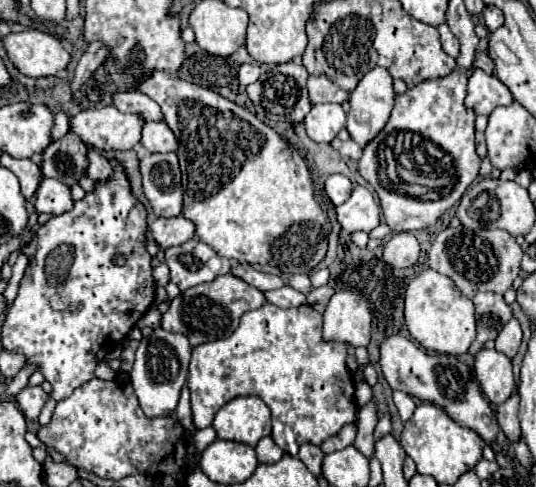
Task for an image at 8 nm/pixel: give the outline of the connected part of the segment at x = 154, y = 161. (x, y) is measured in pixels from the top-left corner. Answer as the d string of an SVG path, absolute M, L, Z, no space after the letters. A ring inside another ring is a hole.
M174 152L150 154L140 160L144 194L160 218L174 218L182 214L182 184L180 168Z

